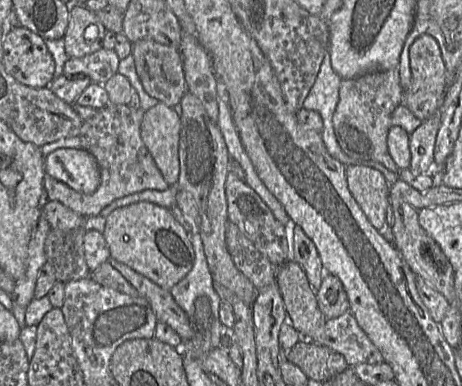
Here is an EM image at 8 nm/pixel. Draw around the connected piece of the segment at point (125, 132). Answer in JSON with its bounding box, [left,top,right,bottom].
[43,105,170,216]

